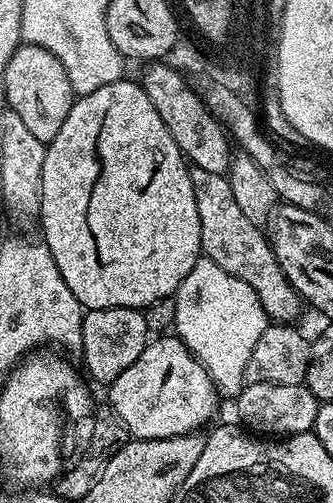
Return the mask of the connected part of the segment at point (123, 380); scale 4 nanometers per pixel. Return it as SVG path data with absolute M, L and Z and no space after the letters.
M169 335L159 340L151 339L140 358L136 358L136 362L108 386L109 407L135 440L183 436L205 429L211 423L210 415L216 401L214 386L185 342L177 335Z

